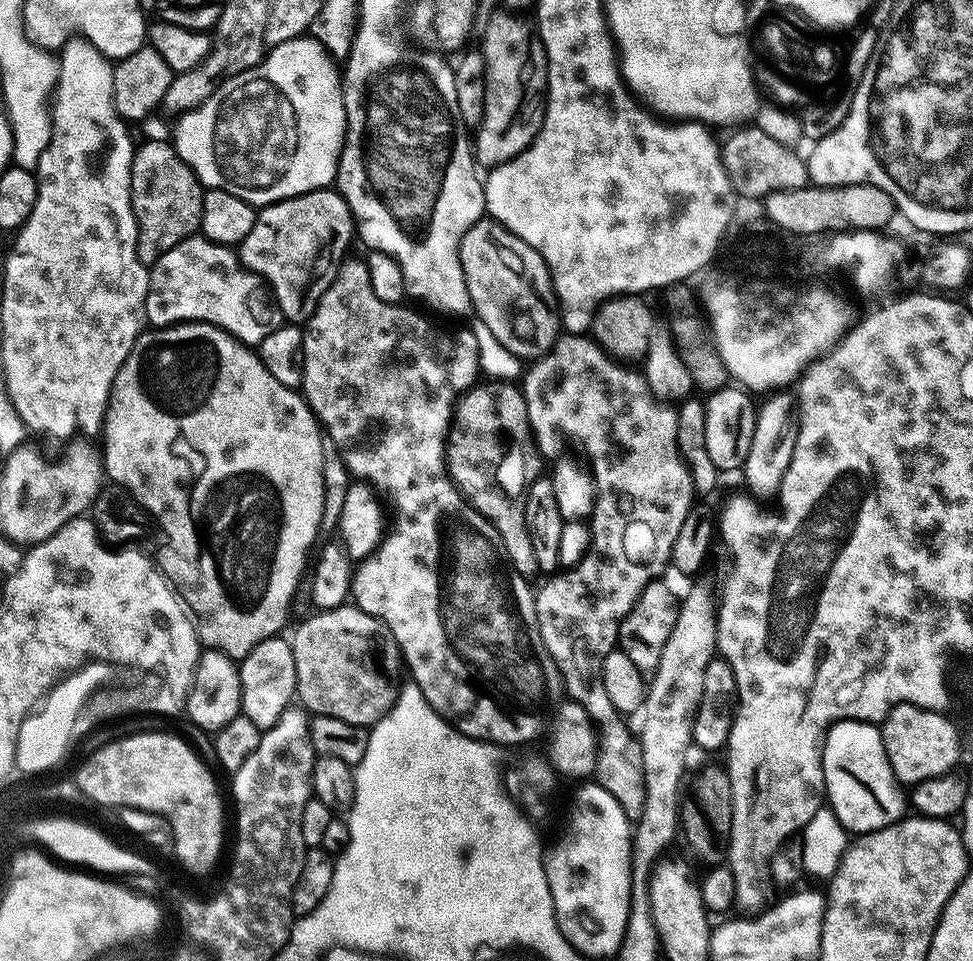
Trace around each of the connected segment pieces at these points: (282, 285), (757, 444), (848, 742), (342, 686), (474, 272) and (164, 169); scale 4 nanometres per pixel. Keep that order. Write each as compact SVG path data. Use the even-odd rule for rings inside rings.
M331 187L319 188L318 190L307 192L301 196L286 198L285 200L274 202L273 204L263 205L263 207L257 211L254 226L250 226L250 234L246 234L244 241L238 245L238 255L240 257L240 263L254 274L258 274L260 279L268 285L276 303L280 306L283 319L288 322L296 322L299 321L300 307L304 304L304 291L308 288L308 279L312 276L312 267L316 264L316 255L319 254L320 248L326 247L331 240L337 240L338 243L344 244L351 236L354 236L354 217L352 212L348 209L348 203L344 201L344 197L340 195L339 191L333 190Z
M777 390L767 397L763 405L759 405L754 426L754 442L750 442L750 454L746 454L746 462L742 469L744 480L748 483L747 491L753 497L775 497L779 493L790 458L794 458L796 445L796 429L798 412L794 407L794 396L791 391Z
M839 720L829 728L824 740L824 790L832 813L849 833L877 832L905 819L906 792L890 766L884 737L875 723Z
M355 606L315 614L290 636L299 703L312 716L342 718L342 722L365 726L377 724L398 699L397 685L392 685L387 670L376 661L376 640L385 639L384 625Z
M481 218L462 238L460 261L475 319L485 324L506 350L521 358L539 358L556 345L562 335L560 309L550 270L534 246L495 220Z
M148 140L132 153L132 209L136 215L136 259L153 265L166 250L178 246L187 236L197 235L202 218L202 202L205 187L194 174L194 170L176 152L171 143L164 140Z

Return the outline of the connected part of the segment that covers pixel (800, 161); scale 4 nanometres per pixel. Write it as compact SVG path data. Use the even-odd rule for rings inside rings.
M740 126L733 132L736 133L728 141L723 141L722 155L724 169L737 197L757 196L757 198L763 198L771 192L803 188L809 183L808 165L805 157L799 156L796 148L782 146L782 142L762 134L762 130L755 126Z

